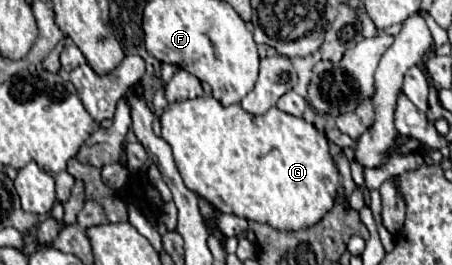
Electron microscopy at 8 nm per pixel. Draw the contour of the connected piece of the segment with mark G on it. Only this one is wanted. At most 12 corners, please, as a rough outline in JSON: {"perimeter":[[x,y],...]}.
{"perimeter":[[169,104],[185,186],[225,214],[311,228],[341,176],[277,106]]}

